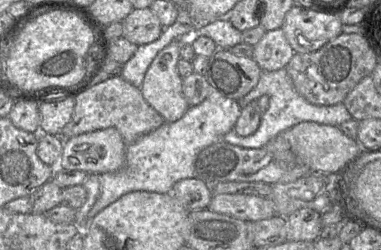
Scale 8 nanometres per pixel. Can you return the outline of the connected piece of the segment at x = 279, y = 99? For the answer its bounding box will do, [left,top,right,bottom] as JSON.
[223,67,352,149]

